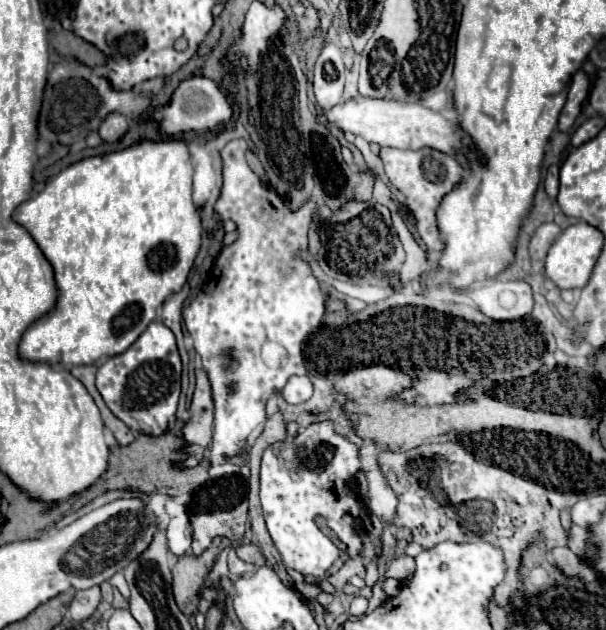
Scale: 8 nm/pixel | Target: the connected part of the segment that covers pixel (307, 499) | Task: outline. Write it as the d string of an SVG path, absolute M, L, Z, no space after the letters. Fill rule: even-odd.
M333 421L311 423L299 429L295 437L287 437L265 449L261 459L261 505L267 531L287 567L301 575L325 575L341 553L335 539L345 545L349 557L361 555L363 535L359 533L359 521L365 503L353 491L353 479L359 469L357 445L339 435ZM317 517L327 523L325 531L317 525Z

